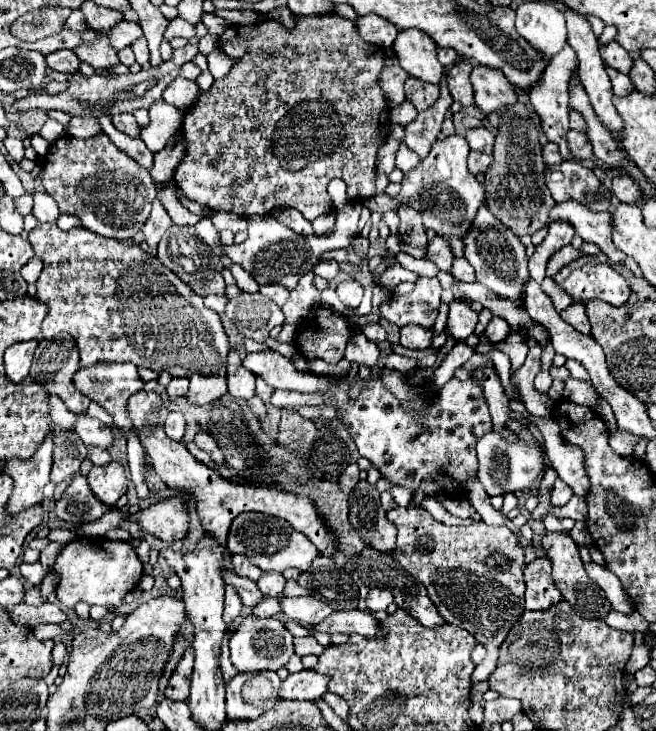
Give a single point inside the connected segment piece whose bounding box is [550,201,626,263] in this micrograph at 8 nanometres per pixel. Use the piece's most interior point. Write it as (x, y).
(593, 227)

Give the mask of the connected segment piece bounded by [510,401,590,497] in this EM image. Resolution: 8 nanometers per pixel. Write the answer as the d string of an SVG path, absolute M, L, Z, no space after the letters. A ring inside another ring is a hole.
M512 401L510 403L510 409L514 413L520 413L522 417L531 420L540 429L540 433L542 433L542 437L546 441L548 459L550 459L552 467L556 467L558 477L562 481L566 481L576 495L582 495L584 497L588 493L588 489L590 489L590 479L586 477L582 449L578 449L576 445L570 445L570 443L564 443L562 441L558 423L553 416L532 416L526 411L524 403L518 403L518 401Z

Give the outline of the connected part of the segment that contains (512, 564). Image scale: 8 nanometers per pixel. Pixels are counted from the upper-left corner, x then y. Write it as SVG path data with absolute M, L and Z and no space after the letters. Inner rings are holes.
M398 506L386 515L397 529L394 558L426 585L428 597L446 623L466 629L486 647L486 657L474 669L472 679L488 679L498 661L498 649L506 633L524 613L526 561L518 537L506 525L490 527L486 523L474 523L468 527L448 527L422 507Z

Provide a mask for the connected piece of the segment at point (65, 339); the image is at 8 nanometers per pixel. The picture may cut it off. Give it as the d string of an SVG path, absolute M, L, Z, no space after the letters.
M62 333L60 337L52 337L52 339L40 339L38 349L34 353L34 361L32 361L32 369L30 369L30 377L36 383L42 383L46 387L48 393L58 395L68 411L72 413L84 413L88 409L90 399L86 395L82 395L74 383L72 383L72 375L78 371L80 367L80 357L78 357L78 347L74 345L74 337L70 337L68 333Z

